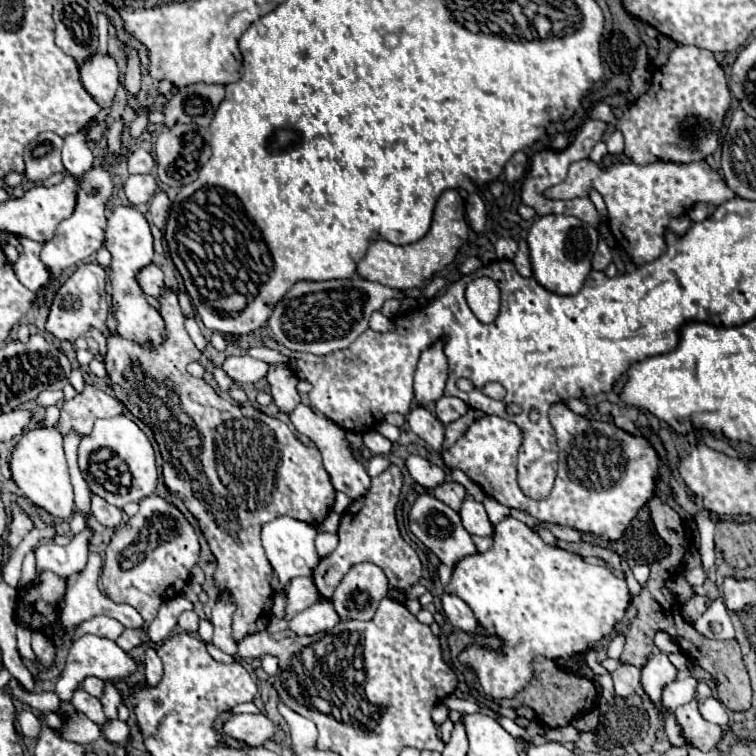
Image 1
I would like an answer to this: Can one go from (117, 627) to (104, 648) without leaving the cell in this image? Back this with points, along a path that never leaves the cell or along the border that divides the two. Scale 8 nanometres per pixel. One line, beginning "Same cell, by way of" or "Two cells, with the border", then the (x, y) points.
Two cells, with the border (74, 643), (78, 639), (82, 639), (82, 637), (85, 637), (86, 635), (102, 636), (103, 638), (110, 638), (111, 640), (116, 641)

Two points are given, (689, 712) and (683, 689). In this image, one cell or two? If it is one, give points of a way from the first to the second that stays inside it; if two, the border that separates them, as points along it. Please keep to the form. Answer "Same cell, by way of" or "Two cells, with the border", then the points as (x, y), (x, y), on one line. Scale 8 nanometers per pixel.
Two cells, with the border (674, 711), (679, 706), (682, 706), (683, 704), (690, 702), (695, 697), (696, 685), (698, 684), (698, 682)

